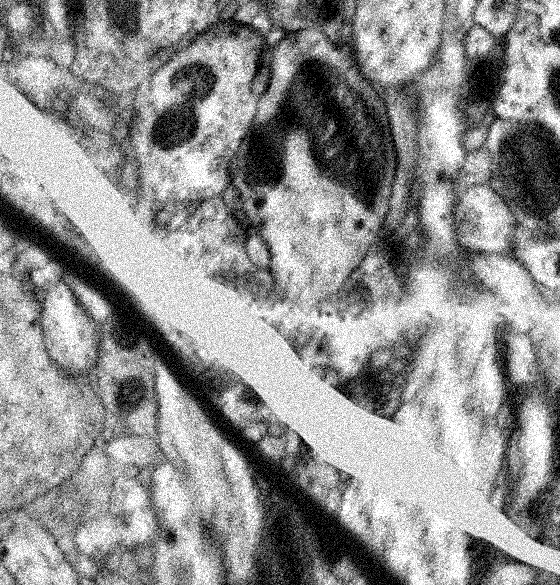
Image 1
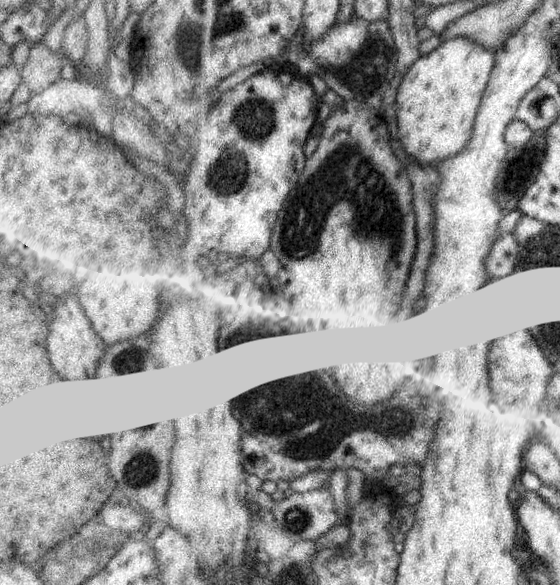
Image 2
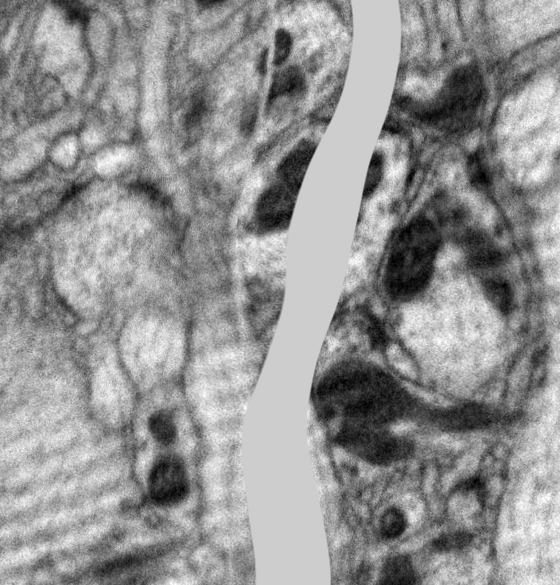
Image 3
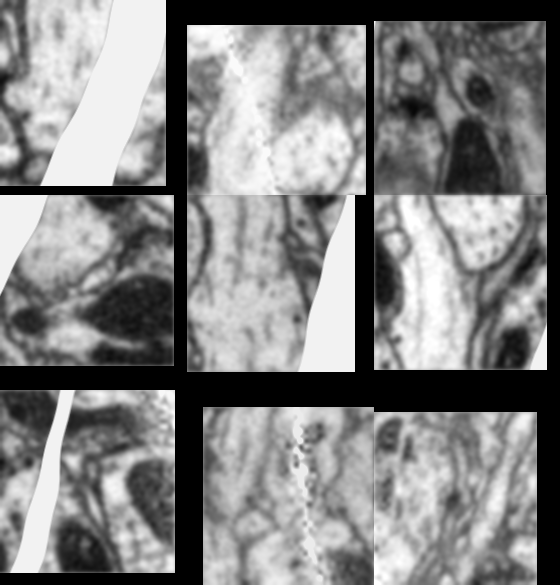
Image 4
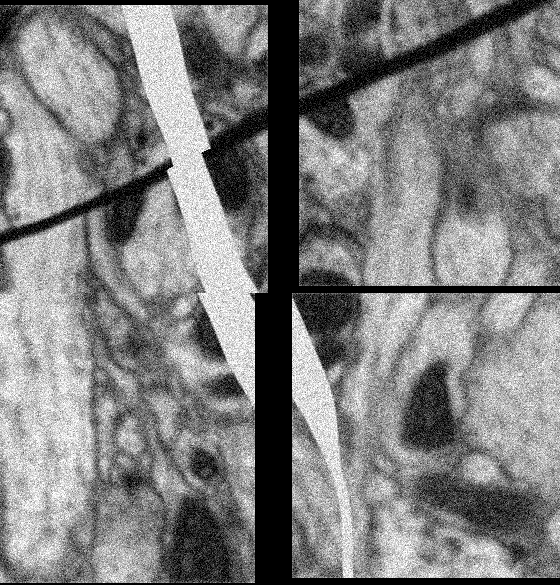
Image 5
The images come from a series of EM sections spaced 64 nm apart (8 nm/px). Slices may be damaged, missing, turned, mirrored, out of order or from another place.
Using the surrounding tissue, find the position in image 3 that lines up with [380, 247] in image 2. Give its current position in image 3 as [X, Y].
[493, 290]

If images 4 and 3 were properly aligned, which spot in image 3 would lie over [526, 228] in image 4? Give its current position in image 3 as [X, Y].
[491, 136]

